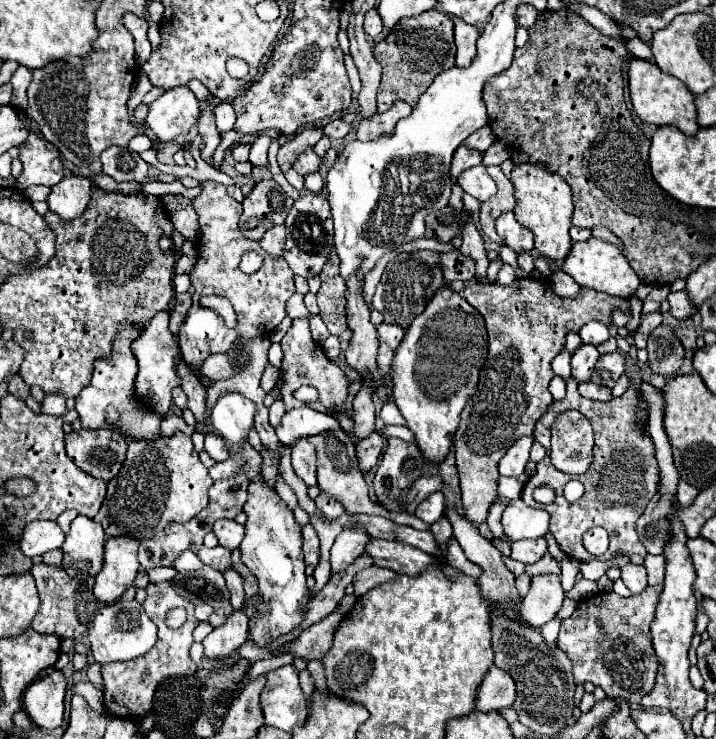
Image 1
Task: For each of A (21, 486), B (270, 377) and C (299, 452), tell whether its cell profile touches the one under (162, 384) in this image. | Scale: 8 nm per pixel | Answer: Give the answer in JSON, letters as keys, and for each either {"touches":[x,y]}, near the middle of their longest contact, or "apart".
{"A":"apart","B":"apart","C":"apart"}

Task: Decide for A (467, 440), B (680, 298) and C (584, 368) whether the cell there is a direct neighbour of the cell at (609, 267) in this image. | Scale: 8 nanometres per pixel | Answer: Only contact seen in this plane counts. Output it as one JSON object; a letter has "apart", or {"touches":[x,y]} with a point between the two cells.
{"A":{"touches":[605,292]},"B":"apart","C":"apart"}

